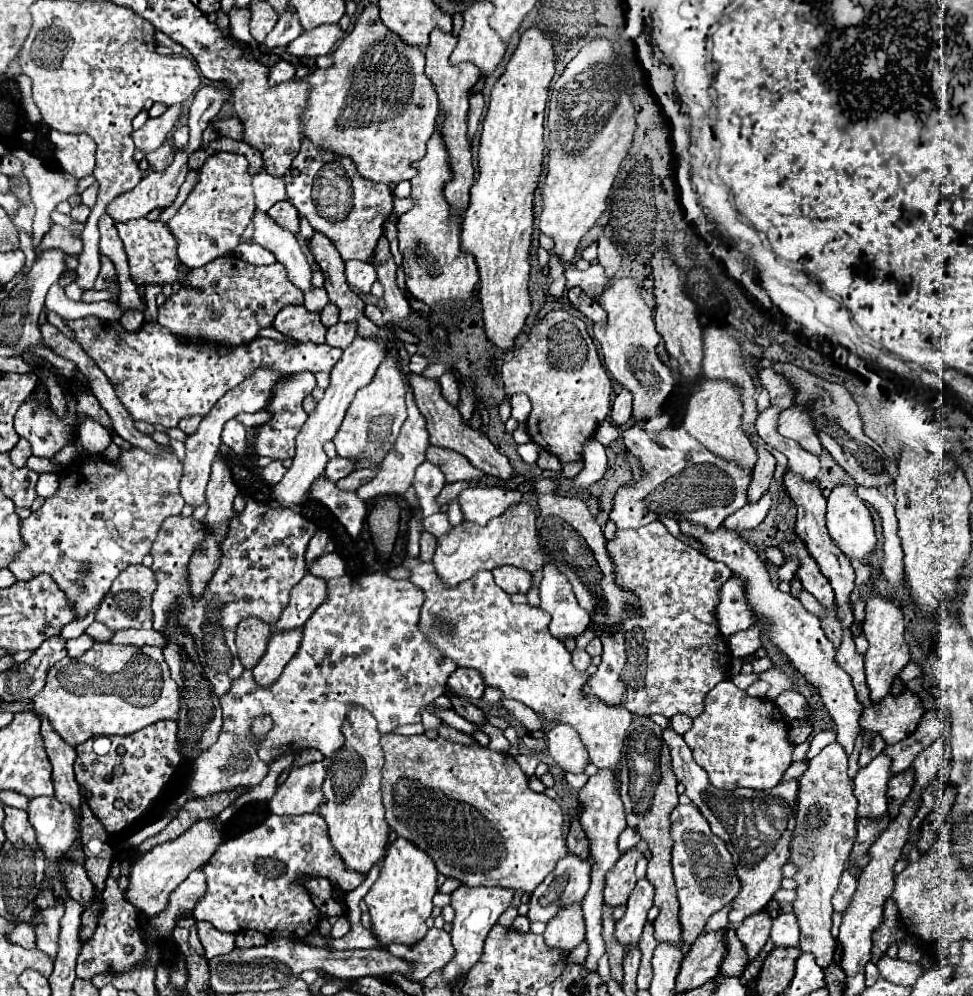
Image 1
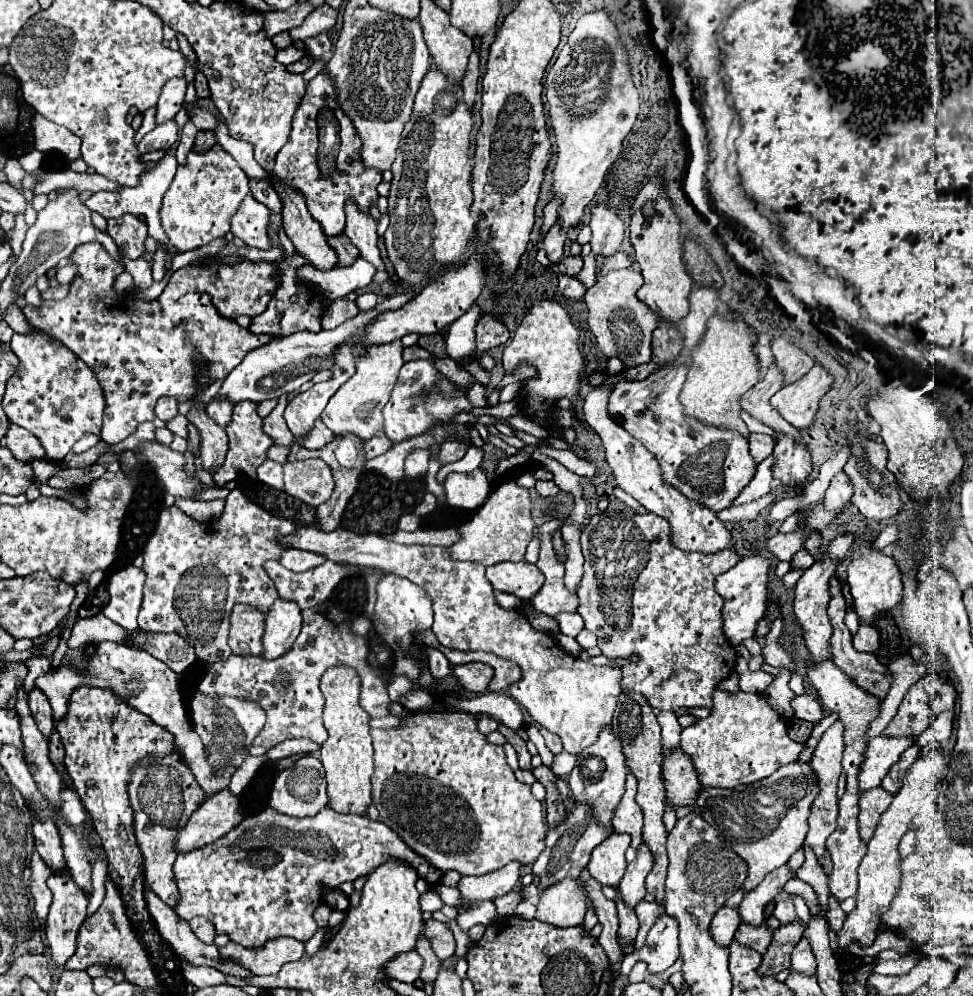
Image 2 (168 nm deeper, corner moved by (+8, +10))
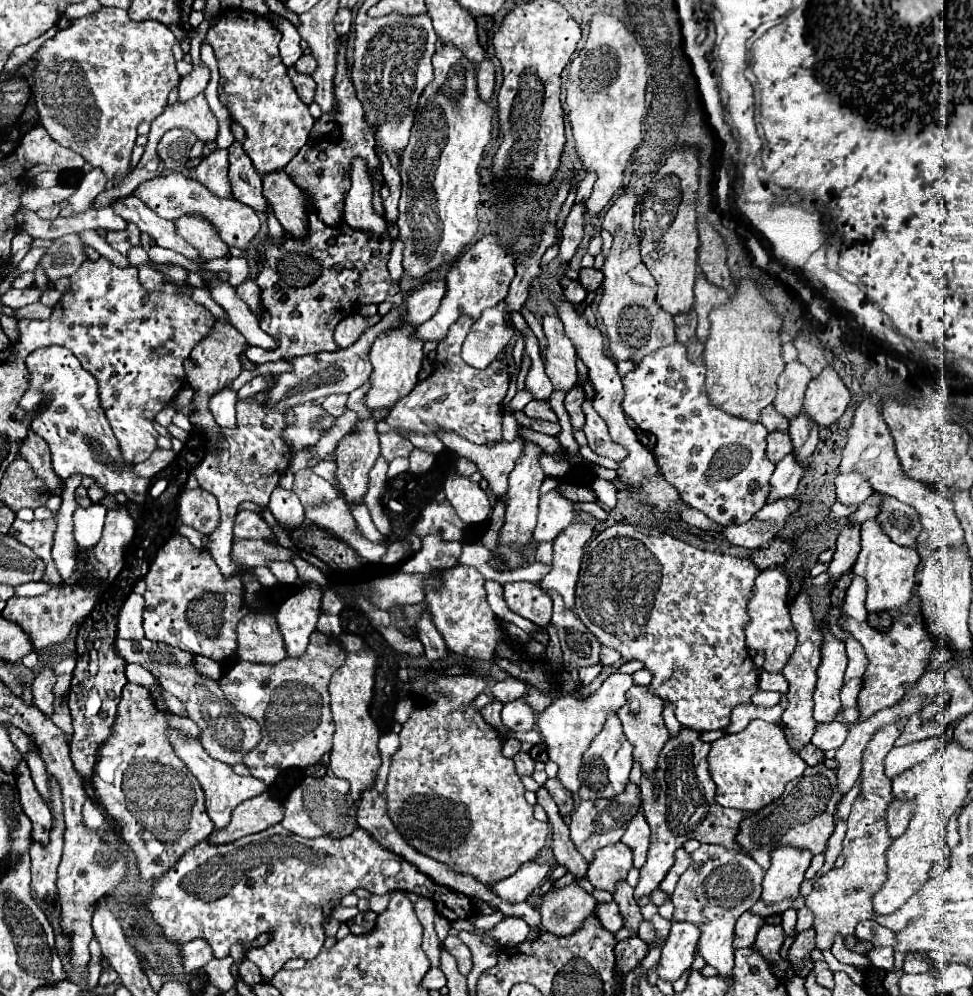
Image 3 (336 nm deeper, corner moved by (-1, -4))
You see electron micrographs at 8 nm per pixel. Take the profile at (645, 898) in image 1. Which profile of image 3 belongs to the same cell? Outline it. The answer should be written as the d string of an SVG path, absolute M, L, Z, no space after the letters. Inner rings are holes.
M683 727L679 735L669 737L669 741L659 751L657 769L641 777L641 803L645 821L651 827L651 847L645 865L641 867L641 879L635 887L635 899L653 893L659 883L665 879L667 871L675 863L675 851L681 849L689 839L699 839L699 843L723 845L725 849L739 849L737 833L741 821L751 817L747 811L725 809L715 803L715 783L709 775L707 755L711 751L711 743L701 741L701 733L689 727ZM655 787L659 787L659 795L655 795Z

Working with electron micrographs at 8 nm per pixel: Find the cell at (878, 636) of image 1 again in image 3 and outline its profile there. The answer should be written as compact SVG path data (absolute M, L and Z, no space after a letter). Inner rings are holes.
M867 519L861 525L861 553L853 565L853 573L867 581L867 611L889 611L899 609L909 603L913 591L913 571L919 565L919 555L915 549L899 547L889 539L875 519Z

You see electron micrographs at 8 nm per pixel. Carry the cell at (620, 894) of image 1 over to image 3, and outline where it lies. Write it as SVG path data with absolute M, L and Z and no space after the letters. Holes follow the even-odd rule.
M623 843L607 845L595 851L595 857L587 869L587 879L593 883L593 887L613 893L615 883L623 881L631 867L633 867L633 857L627 845Z

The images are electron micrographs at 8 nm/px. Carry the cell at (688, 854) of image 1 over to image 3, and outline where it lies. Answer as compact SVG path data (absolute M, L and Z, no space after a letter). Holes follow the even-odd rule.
M701 845L691 855L691 867L681 875L677 889L671 897L675 905L675 921L689 921L701 929L697 949L705 957L707 965L715 967L721 977L729 977L735 965L735 921L761 897L763 877L765 871L747 853L727 851L719 845Z

